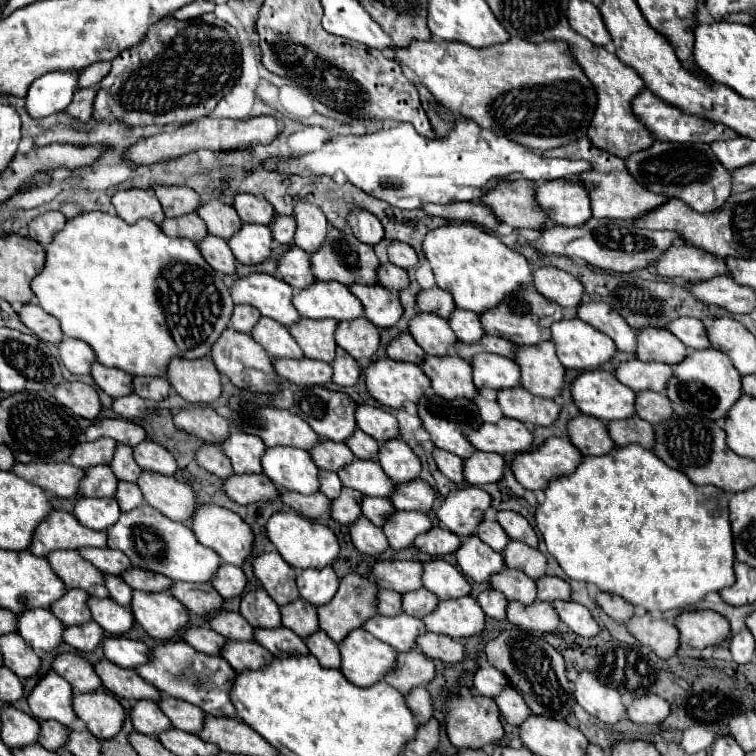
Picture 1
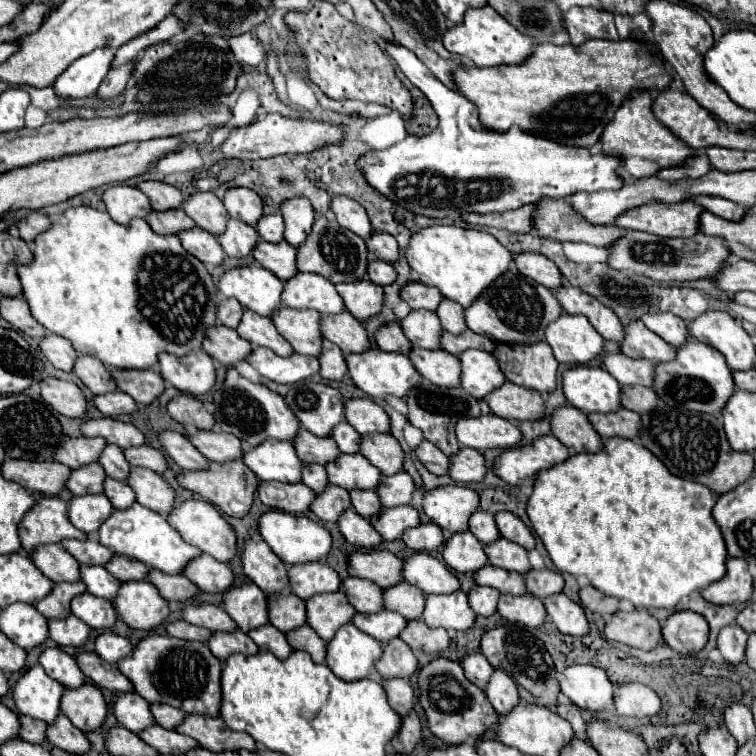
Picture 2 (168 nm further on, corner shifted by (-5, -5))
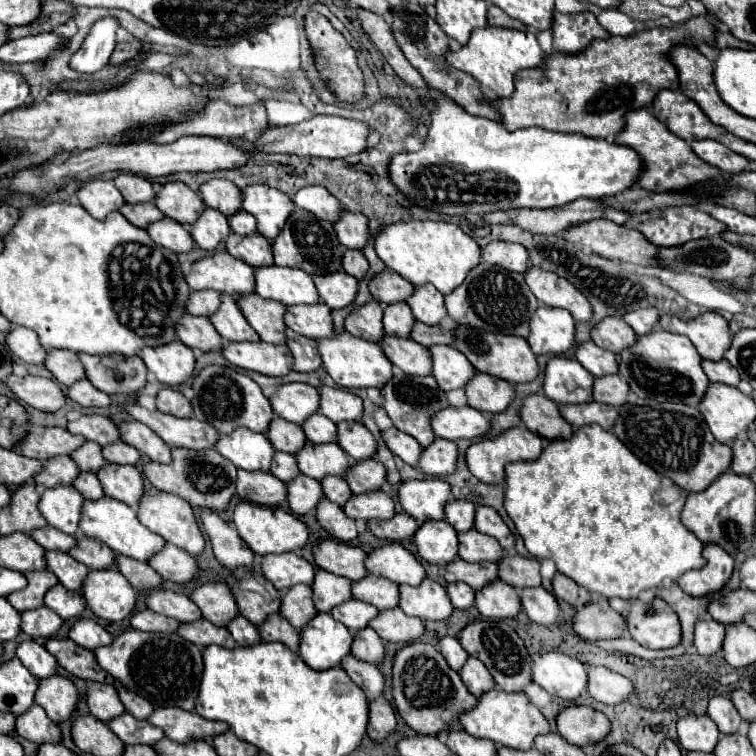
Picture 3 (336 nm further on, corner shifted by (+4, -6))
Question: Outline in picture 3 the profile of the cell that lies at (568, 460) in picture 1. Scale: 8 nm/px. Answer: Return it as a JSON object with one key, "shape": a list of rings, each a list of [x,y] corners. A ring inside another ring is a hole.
{"shape":[[[515,427],[515,429],[501,433],[499,437],[473,443],[467,449],[467,465],[469,465],[469,471],[483,483],[493,483],[493,485],[505,483],[505,465],[515,463],[515,461],[535,461],[535,459],[539,459],[539,455],[543,453],[543,445],[545,445],[543,439],[535,433],[531,433],[527,427]]]}

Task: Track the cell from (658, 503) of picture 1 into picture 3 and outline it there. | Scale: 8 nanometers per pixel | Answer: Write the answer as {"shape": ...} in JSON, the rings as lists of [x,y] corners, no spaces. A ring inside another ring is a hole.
{"shape":[[[599,425],[579,427],[569,441],[549,441],[549,443],[545,443],[545,449],[543,449],[543,453],[537,461],[509,463],[505,467],[505,473],[507,473],[505,509],[507,509],[507,515],[511,517],[511,521],[515,523],[519,535],[523,537],[527,551],[539,561],[541,559],[555,561],[559,573],[571,577],[575,583],[579,583],[581,587],[585,587],[591,593],[599,593],[607,599],[611,599],[611,597],[637,599],[639,591],[657,589],[657,587],[675,583],[679,579],[679,575],[683,575],[691,569],[703,569],[705,567],[705,559],[701,555],[703,553],[703,543],[697,539],[697,535],[693,531],[687,531],[687,527],[683,527],[683,523],[681,523],[681,511],[683,511],[683,503],[687,501],[687,493],[683,489],[675,487],[675,483],[663,483],[663,479],[657,471],[651,471],[651,467],[647,467],[639,457],[635,457],[627,447],[623,447],[623,443],[619,443],[619,439],[615,439],[615,435],[611,431],[603,431]]]}

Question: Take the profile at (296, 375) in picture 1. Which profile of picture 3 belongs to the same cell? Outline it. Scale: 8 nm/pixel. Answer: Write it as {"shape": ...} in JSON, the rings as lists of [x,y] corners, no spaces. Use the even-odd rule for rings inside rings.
{"shape":[[[263,341],[225,343],[223,355],[231,365],[267,377],[285,377],[291,371],[291,351],[287,351],[287,345],[269,345]]]}

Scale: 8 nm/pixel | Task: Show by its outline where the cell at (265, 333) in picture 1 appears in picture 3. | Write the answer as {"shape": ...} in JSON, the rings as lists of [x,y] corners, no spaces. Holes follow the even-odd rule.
{"shape":[[[221,295],[221,307],[209,321],[227,341],[261,341],[229,295]]]}

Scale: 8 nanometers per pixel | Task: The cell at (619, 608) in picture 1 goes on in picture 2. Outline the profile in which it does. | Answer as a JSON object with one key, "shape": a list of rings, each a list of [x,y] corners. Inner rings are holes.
{"shape":[[[582,586],[580,588],[580,602],[584,608],[588,608],[590,612],[600,612],[600,614],[612,614],[612,610],[618,610],[618,600],[612,596],[602,594],[600,590],[596,590],[594,586]]]}

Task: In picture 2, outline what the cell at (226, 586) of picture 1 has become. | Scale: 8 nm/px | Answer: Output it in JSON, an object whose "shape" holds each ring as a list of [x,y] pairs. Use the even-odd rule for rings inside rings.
{"shape":[[[200,554],[198,558],[190,560],[184,566],[184,576],[188,576],[190,582],[194,582],[204,592],[222,592],[232,586],[232,570],[228,564],[216,562],[208,554]]]}

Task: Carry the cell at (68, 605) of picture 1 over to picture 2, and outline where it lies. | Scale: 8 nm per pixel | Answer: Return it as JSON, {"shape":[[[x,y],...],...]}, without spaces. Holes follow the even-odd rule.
{"shape":[[[58,582],[52,586],[48,596],[34,602],[34,608],[46,618],[64,618],[70,614],[70,600],[82,592],[86,592],[84,582]]]}

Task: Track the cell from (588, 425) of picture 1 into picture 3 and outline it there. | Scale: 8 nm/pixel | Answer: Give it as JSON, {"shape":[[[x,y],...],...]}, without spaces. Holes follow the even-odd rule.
{"shape":[[[543,393],[527,397],[523,401],[523,407],[519,409],[519,415],[529,431],[537,433],[547,441],[571,439],[573,435],[573,427],[561,417],[559,407]]]}

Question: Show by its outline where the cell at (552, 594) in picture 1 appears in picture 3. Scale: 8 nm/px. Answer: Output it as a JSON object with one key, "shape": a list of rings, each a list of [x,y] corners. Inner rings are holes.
{"shape":[[[505,555],[499,561],[499,579],[509,583],[515,589],[539,587],[541,585],[539,561],[537,559],[523,559],[519,555],[515,555],[515,557]]]}

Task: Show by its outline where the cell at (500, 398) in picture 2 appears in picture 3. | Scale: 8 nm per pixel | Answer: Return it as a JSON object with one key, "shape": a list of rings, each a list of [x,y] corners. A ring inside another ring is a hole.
{"shape":[[[477,373],[467,383],[465,393],[467,393],[469,407],[481,413],[501,413],[509,407],[509,403],[515,397],[515,389],[511,383],[483,373]]]}

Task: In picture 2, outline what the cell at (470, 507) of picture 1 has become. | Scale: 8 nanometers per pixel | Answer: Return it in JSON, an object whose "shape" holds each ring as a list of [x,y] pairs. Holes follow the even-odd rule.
{"shape":[[[440,486],[424,492],[424,514],[442,530],[468,530],[468,518],[478,510],[478,494],[464,486]]]}

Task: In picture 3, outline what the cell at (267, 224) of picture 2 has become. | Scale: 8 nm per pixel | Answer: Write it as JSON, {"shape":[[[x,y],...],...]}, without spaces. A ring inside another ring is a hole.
{"shape":[[[243,209],[239,213],[235,213],[233,217],[229,217],[229,225],[231,225],[233,233],[237,233],[237,235],[253,235],[253,233],[257,233],[255,217],[247,215],[247,211],[243,211]]]}

